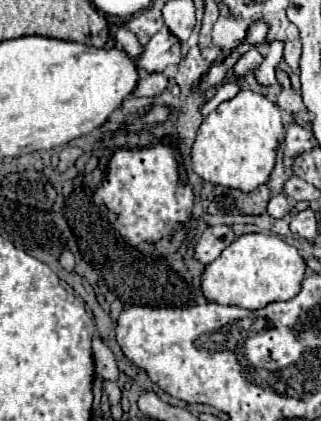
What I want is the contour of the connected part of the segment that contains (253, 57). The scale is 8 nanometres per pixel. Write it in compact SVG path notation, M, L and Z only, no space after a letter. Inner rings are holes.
M258 48L248 50L248 52L236 62L236 66L234 66L234 76L236 76L238 80L242 80L246 74L252 74L252 72L262 64L262 60L264 60L264 56L260 54Z

